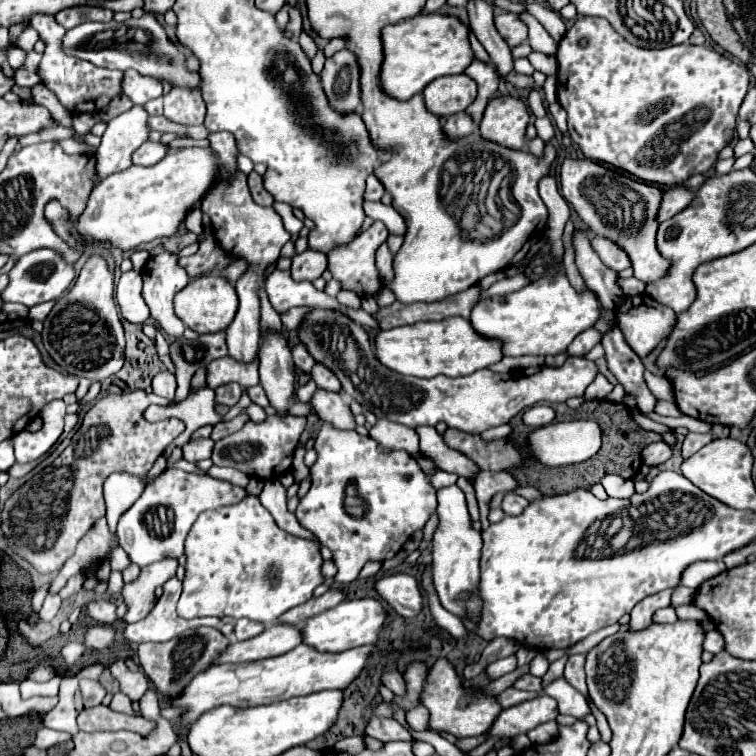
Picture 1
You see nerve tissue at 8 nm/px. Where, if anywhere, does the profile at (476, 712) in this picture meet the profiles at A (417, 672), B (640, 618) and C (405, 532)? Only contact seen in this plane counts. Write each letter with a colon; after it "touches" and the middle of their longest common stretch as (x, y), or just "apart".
A: touches (423, 686)
B: apart
C: apart

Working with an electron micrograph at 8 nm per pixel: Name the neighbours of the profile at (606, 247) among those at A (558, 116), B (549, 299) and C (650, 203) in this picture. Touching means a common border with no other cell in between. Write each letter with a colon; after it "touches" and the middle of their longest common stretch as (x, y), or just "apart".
A: apart
B: apart
C: touches (617, 245)

